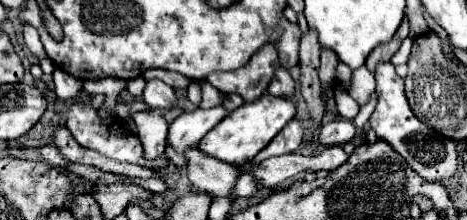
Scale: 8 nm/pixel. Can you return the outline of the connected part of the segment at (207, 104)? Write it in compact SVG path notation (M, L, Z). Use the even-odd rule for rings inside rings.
M206 80L200 82L200 90L202 90L202 104L200 104L200 108L212 108L212 106L220 104L226 98L224 92L218 92L218 88L214 88Z

